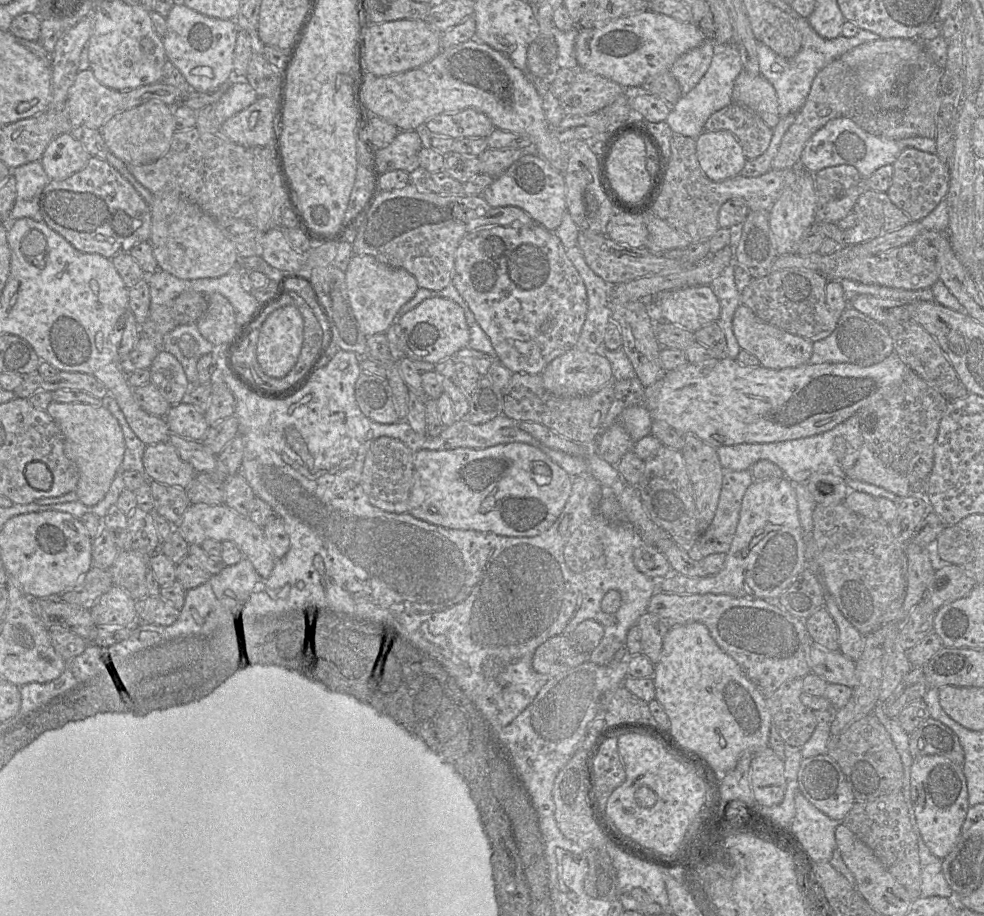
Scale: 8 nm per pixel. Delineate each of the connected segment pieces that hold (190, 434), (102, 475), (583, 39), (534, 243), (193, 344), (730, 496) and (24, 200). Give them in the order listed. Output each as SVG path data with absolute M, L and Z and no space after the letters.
M184 402L171 405L165 419L171 434L191 441L202 442L210 427L204 414Z
M52 401L46 412L54 419L64 435L67 457L79 472L76 488L78 501L94 506L108 492L125 453L125 440L121 426L109 410L85 403L61 403Z
M646 10L614 19L601 28L581 30L574 48L580 69L601 75L634 92L640 91L648 78L669 71L682 54L705 40L695 23Z
M537 223L531 225L510 225L506 227L481 227L464 236L457 247L452 284L466 301L477 323L490 339L498 361L512 373L541 374L552 360L575 348L580 337L588 309L587 291L581 276L568 259L565 250L560 239L554 232L546 230Z
M196 323L179 325L170 331L163 340L161 350L174 355L181 363L186 377L191 384L200 385L197 371L199 359L216 350L211 342L205 339Z
M751 470L724 472L715 515L697 540L697 548L703 557L729 551L738 525L743 496L753 481Z
M40 161L29 162L11 169L16 180L17 197L8 217L8 224L20 218L31 218L43 222L40 211L40 196L50 179Z

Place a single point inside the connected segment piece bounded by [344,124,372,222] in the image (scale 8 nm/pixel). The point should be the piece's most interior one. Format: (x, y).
(362, 187)

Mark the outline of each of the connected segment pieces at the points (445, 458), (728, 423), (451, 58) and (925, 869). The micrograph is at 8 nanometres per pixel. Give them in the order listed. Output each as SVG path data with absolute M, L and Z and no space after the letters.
M521 442L484 449L423 449L414 452L414 482L408 513L449 529L491 532L509 537L534 537L547 531L571 494L572 478L540 449Z
M893 351L883 361L871 366L859 366L851 363L822 363L822 364L803 364L791 368L783 369L770 369L761 365L757 367L749 367L740 364L736 359L729 357L709 359L699 363L687 363L672 371L666 371L664 376L654 384L644 388L644 401L643 405L648 410L652 420L661 420L668 423L679 434L694 434L701 440L707 442L714 448L721 446L731 446L742 443L771 443L781 442L787 440L794 440L804 437L813 436L831 430L838 424L842 423L849 417L858 413L862 408L874 403L885 395L890 393L893 387L898 384L902 378L911 369L901 361L898 355Z
M476 38L443 49L430 62L406 72L382 77L376 77L371 73L362 75L357 90L357 100L362 115L363 107L365 107L370 115L383 118L396 126L399 131L415 130L435 115L474 109L485 114L491 120L494 128L528 135L537 155L561 172L565 179L566 146L555 137L553 127L545 118L542 97L524 73L505 54Z
M917 837L920 867L921 896L939 896L955 900L955 893L949 887L942 871L942 860L934 856L925 845L922 837Z

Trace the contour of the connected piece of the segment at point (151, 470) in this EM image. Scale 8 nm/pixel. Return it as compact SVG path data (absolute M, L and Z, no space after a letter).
M169 442L147 445L142 461L150 481L184 490L197 474Z

